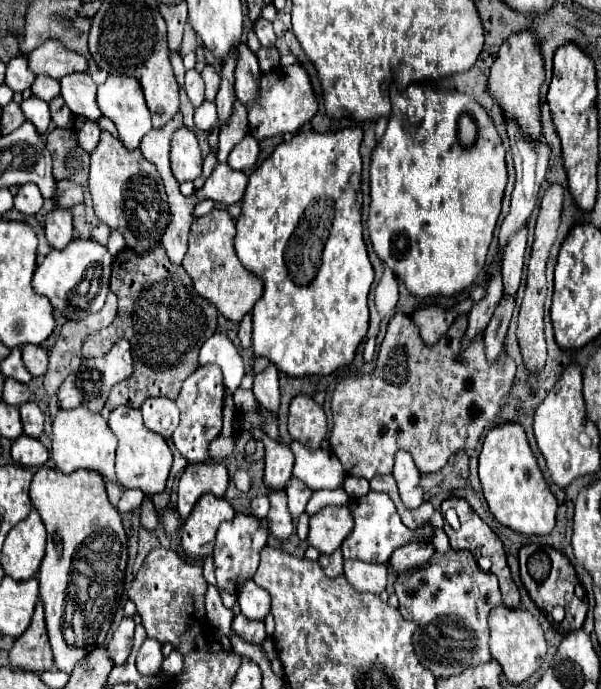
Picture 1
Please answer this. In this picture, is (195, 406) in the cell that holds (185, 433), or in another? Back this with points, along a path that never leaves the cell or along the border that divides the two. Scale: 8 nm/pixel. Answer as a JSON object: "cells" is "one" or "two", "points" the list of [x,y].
{"cells":"one","points":[[187,420]]}

